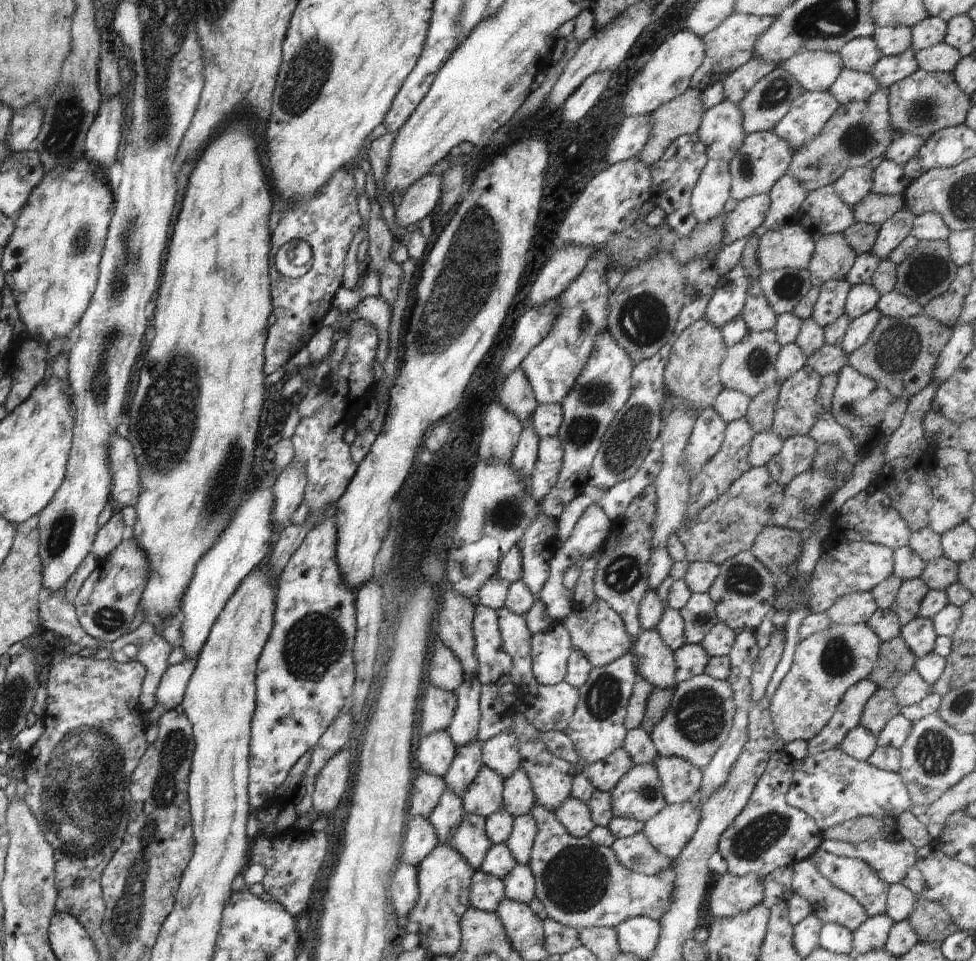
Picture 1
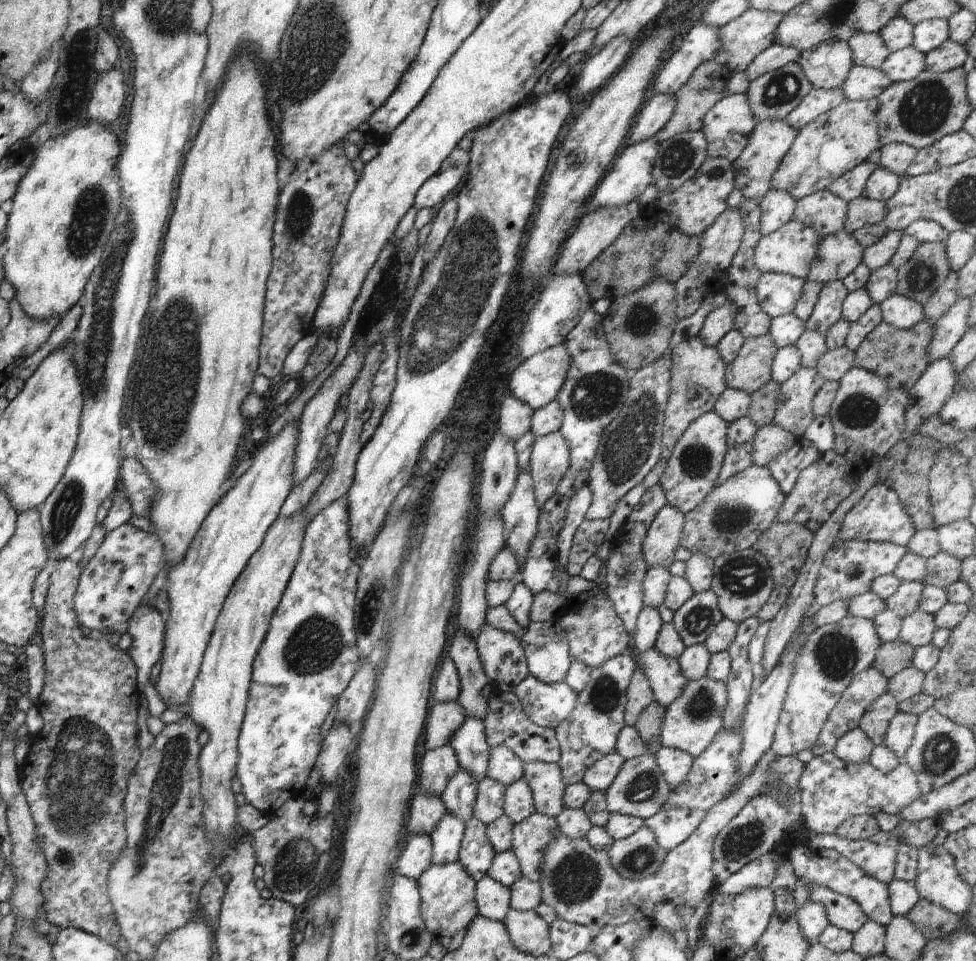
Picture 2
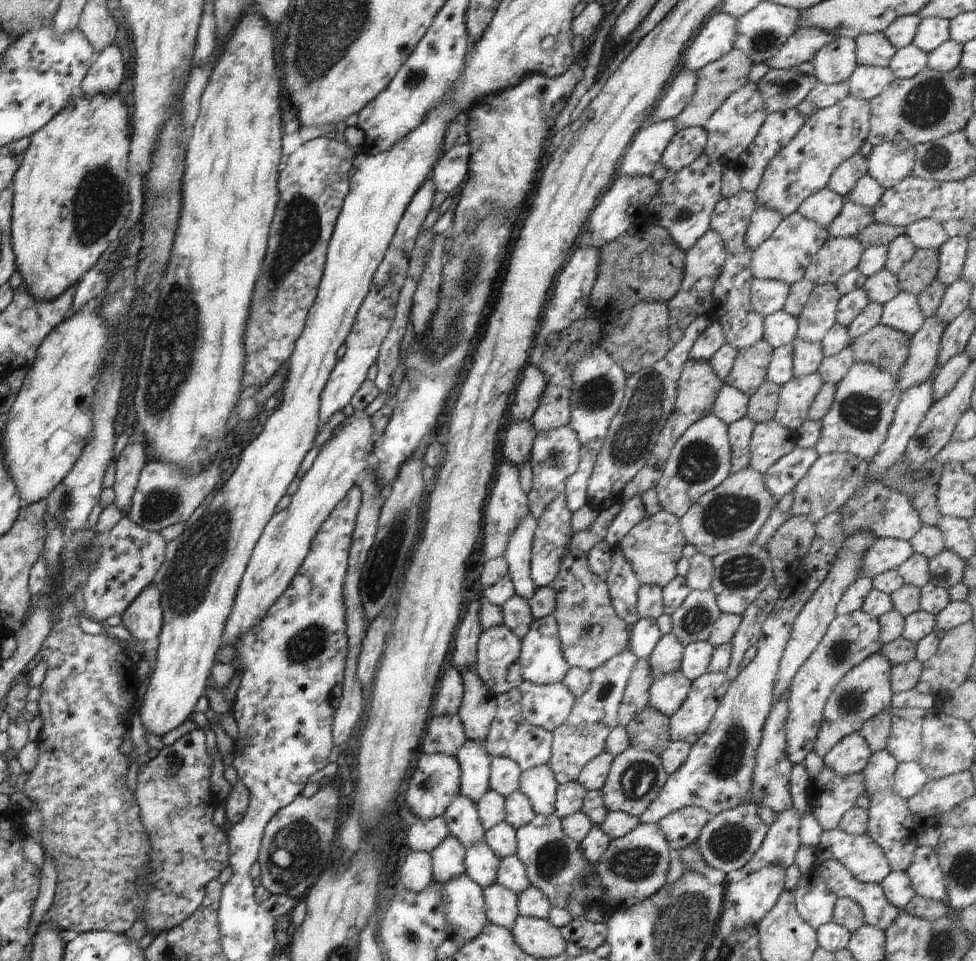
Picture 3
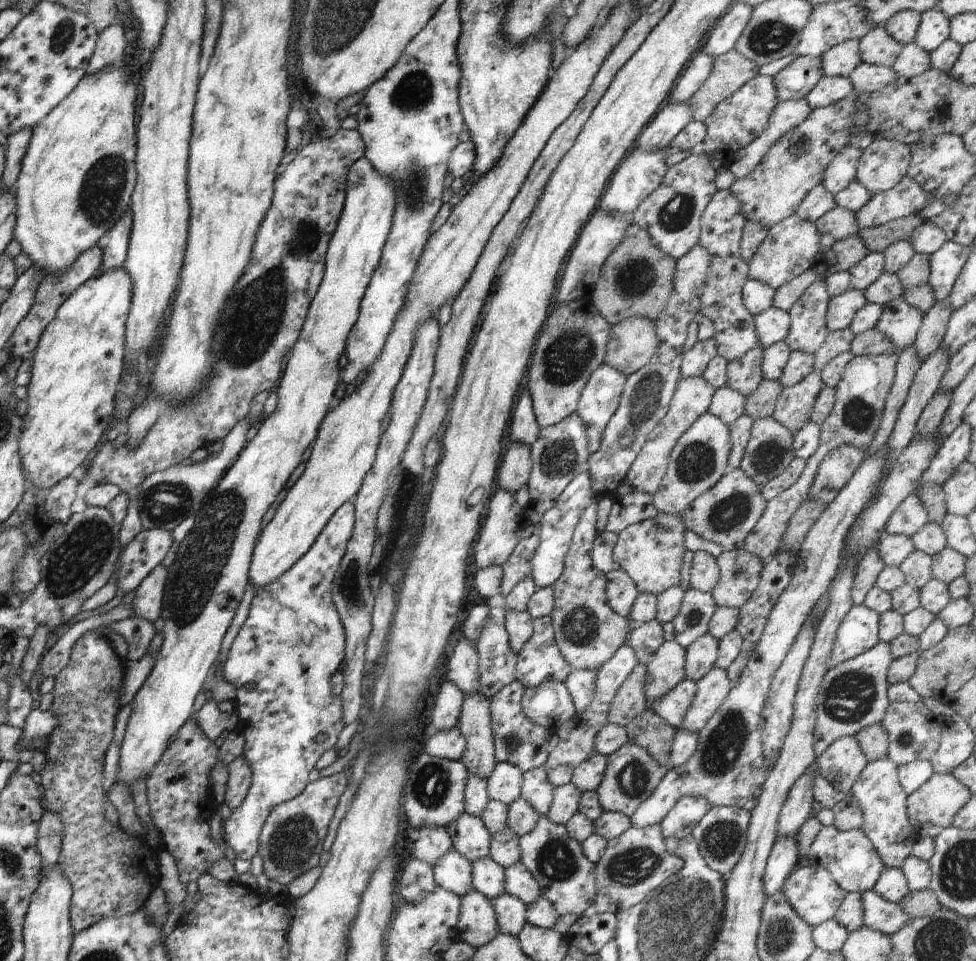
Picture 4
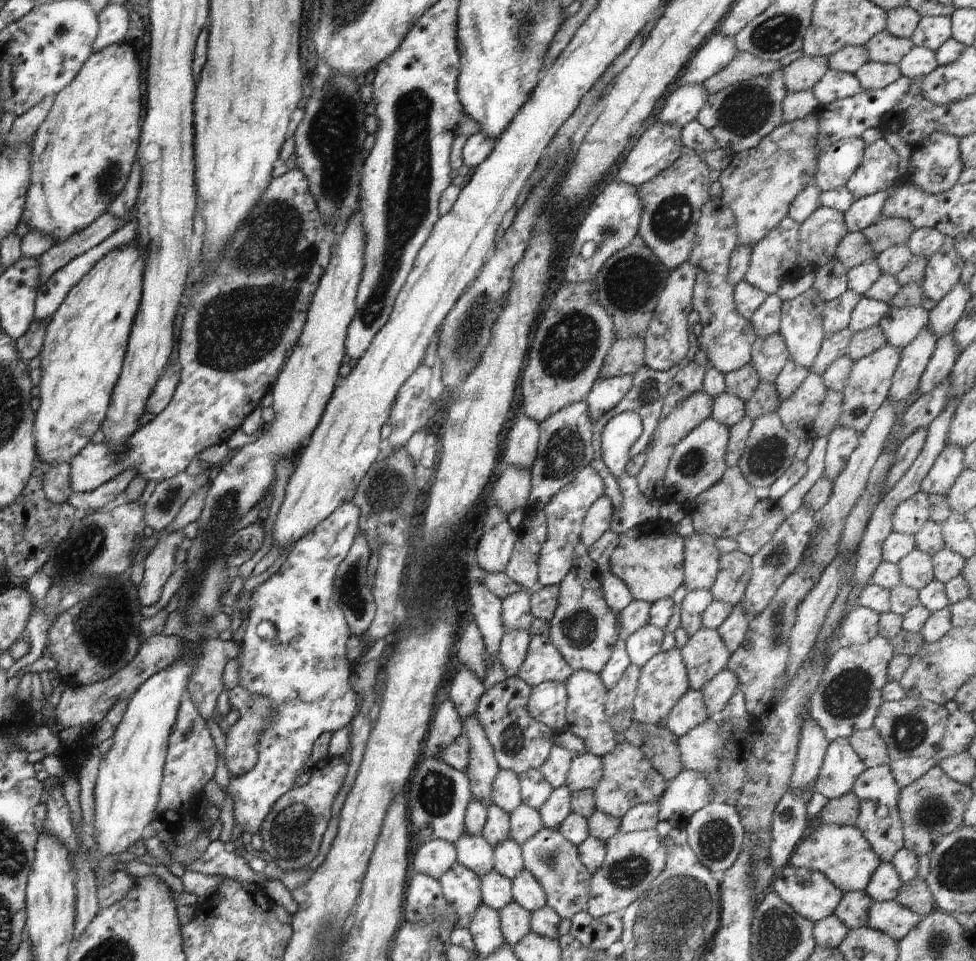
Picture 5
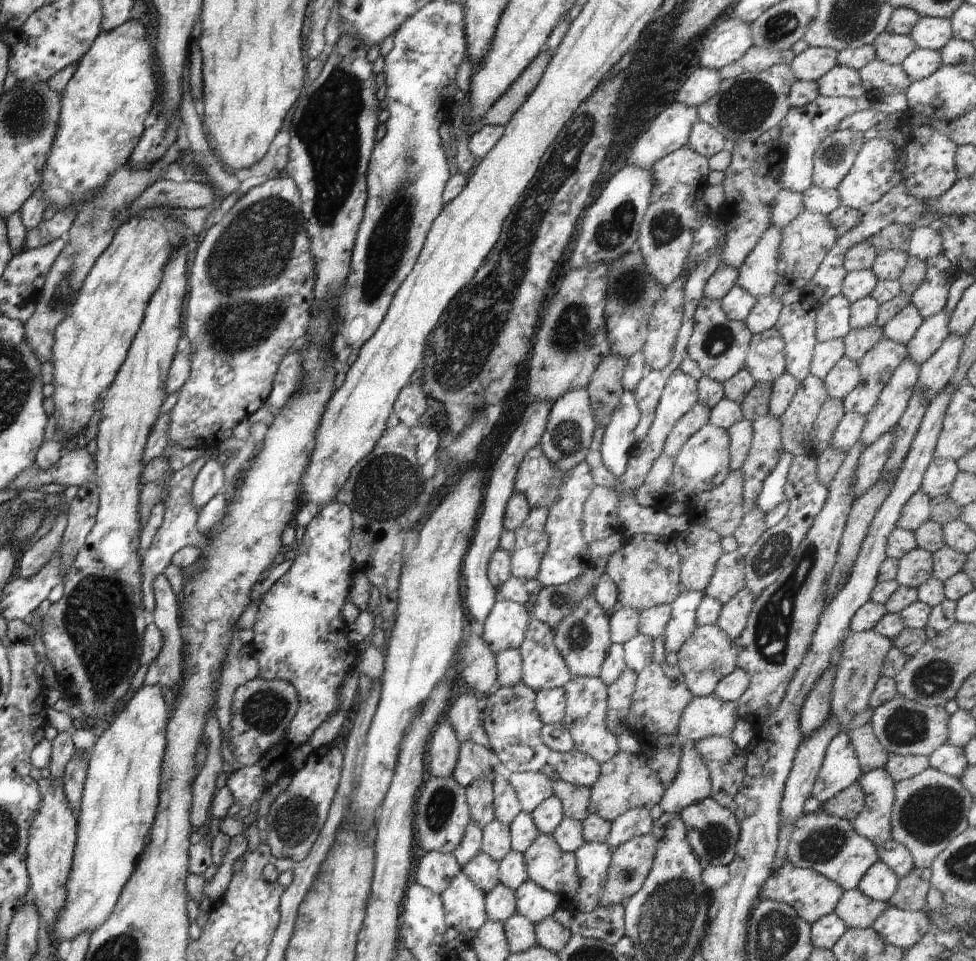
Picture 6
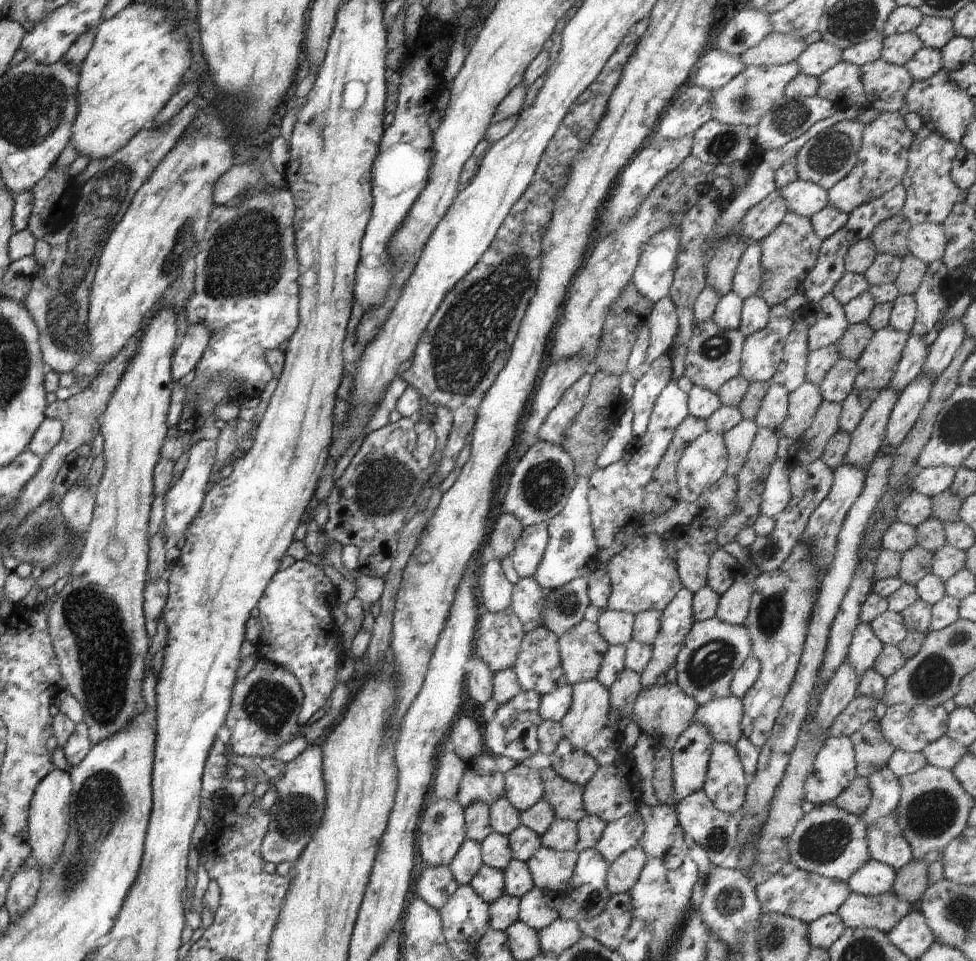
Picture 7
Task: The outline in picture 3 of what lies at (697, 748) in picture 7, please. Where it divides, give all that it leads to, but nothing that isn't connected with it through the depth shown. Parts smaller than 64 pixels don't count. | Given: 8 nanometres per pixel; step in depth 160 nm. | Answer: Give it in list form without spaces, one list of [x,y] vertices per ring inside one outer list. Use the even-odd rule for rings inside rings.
[[[688,806],[656,822],[672,853],[696,842],[712,816],[698,806]]]

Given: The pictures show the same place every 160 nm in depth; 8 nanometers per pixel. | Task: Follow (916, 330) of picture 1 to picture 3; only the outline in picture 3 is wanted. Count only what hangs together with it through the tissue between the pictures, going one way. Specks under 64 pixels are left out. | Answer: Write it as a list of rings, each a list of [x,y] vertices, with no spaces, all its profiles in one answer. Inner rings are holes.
[[[878,325],[851,342],[855,363],[884,368],[894,380],[908,358],[912,338],[904,332]]]

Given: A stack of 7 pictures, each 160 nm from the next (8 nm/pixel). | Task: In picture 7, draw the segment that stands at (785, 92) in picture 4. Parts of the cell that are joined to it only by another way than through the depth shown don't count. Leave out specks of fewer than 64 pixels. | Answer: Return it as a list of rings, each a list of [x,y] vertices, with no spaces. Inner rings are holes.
[[[821,39],[809,44],[797,58],[797,63],[802,73],[818,78],[823,72],[843,60],[842,51],[836,45]]]

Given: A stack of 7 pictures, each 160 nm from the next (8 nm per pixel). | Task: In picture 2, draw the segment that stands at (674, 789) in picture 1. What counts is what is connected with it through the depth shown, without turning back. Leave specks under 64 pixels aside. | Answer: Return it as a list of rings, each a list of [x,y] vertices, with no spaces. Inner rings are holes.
[[[661,747],[655,752],[654,758],[656,765],[664,774],[668,788],[670,790],[674,790],[676,786],[680,788],[680,784],[684,782],[684,778],[692,768],[692,756],[682,750]]]

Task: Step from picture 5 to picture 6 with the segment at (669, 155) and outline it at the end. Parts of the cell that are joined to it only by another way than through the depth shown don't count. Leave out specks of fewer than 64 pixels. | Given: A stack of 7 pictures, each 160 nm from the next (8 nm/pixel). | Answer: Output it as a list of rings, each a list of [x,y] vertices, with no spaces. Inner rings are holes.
[[[680,102],[670,104],[652,120],[648,130],[633,142],[627,165],[650,170],[656,162],[666,158],[674,150],[688,145],[691,128],[698,122],[694,106],[686,106]]]

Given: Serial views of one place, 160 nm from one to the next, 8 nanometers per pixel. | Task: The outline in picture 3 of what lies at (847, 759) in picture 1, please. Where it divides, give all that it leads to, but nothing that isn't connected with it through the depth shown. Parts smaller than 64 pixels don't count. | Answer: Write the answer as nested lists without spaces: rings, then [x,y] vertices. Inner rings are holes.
[[[917,761],[900,763],[892,782],[892,790],[898,798],[910,800],[929,782],[922,766]],[[824,766],[816,778],[810,778],[806,794],[809,806],[824,831],[838,829],[842,816],[856,807],[856,798],[866,796],[862,772],[852,776],[838,776]]]

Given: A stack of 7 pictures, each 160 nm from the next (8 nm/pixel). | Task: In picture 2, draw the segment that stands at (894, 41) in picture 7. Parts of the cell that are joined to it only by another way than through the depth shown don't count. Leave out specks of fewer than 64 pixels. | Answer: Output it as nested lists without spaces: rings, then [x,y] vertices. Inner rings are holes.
[[[858,33],[847,41],[852,50],[852,64],[880,69],[884,60],[891,54],[884,45],[880,34]]]

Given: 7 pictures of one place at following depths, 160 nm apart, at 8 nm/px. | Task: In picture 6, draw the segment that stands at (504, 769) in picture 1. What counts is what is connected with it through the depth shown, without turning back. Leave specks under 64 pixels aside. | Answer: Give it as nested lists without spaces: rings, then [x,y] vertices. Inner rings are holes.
[[[498,774],[493,780],[493,805],[495,818],[506,826],[509,826],[513,818],[522,812],[516,791],[508,782],[506,774]]]

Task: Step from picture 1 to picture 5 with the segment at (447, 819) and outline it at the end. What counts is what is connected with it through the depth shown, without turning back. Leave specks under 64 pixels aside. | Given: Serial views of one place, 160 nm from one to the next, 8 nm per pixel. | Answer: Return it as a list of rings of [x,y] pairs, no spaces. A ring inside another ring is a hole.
[[[454,862],[448,872],[440,876],[439,884],[444,899],[454,904],[452,910],[456,912],[455,927],[467,928],[468,922],[476,914],[478,904],[481,904],[481,890],[479,877],[460,862]]]

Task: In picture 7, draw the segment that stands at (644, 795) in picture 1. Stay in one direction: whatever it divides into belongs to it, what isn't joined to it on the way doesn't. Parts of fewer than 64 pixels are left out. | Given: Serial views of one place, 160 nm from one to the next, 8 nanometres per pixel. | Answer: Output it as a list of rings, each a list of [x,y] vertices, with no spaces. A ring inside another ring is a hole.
[[[628,755],[619,756],[615,763],[599,767],[594,776],[583,787],[583,805],[588,815],[594,815],[609,823],[623,816],[632,814],[638,808],[642,798],[641,778],[637,772],[634,758]]]

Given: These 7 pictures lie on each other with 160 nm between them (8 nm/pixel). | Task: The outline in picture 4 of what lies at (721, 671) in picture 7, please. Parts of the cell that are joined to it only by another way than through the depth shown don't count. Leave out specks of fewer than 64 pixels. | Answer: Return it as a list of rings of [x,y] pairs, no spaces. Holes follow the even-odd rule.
[[[709,633],[700,636],[698,640],[694,640],[685,649],[685,679],[691,679],[698,683],[700,678],[713,670],[718,659],[718,648],[719,641],[712,638]]]

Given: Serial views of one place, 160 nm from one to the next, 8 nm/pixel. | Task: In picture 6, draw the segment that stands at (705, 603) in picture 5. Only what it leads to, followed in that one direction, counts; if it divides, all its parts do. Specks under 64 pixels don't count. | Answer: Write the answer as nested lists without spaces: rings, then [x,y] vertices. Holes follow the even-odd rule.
[[[682,589],[676,600],[669,604],[671,617],[663,634],[666,652],[678,652],[696,630],[698,624],[695,614],[704,595],[704,592]]]

